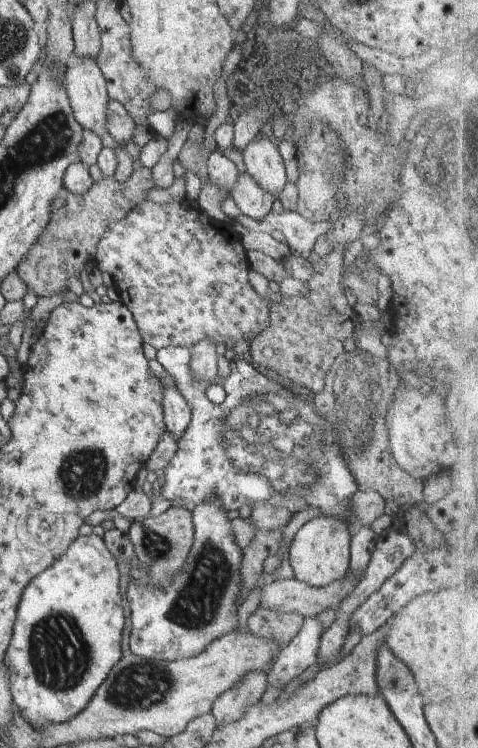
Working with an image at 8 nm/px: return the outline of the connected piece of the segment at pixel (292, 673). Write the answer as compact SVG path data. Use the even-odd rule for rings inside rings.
M305 617L299 633L280 650L267 672L269 686L282 689L294 678L298 678L308 666L317 660L319 642L323 634L321 623L316 617Z

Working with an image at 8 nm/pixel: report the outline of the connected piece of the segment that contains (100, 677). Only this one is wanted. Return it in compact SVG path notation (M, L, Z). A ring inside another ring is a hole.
M80 535L53 565L26 585L19 600L4 663L9 668L9 683L16 710L33 729L69 721L87 707L110 670L122 658L120 641L124 624L126 616L120 595L118 565L99 535Z

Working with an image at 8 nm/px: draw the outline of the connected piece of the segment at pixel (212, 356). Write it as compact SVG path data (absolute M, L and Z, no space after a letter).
M206 338L196 343L190 350L189 369L194 381L215 382L218 378L216 365L216 342Z

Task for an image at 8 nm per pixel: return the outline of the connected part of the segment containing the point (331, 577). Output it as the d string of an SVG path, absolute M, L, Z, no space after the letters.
M314 517L297 530L290 546L290 564L294 577L321 587L346 576L351 559L351 534L344 521L336 517Z

